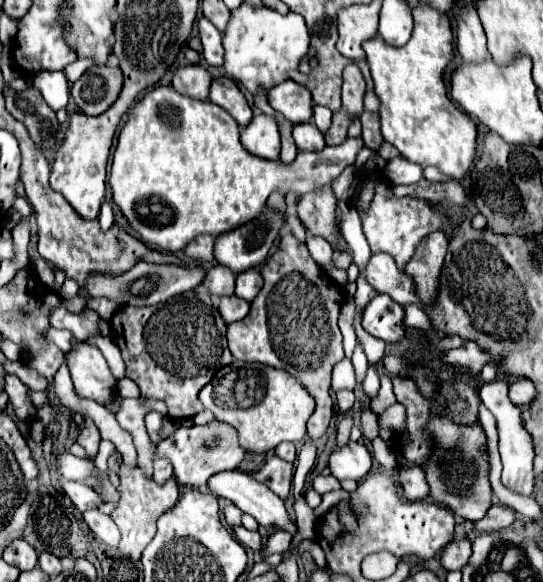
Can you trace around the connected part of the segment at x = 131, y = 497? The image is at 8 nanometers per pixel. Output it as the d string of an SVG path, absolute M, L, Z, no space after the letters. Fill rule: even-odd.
M125 463L119 469L119 479L121 479L121 499L119 499L119 507L111 513L113 521L117 523L117 527L121 531L119 551L123 555L127 555L129 559L139 559L145 545L149 545L149 541L155 537L157 517L177 501L179 485L177 485L175 477L171 477L163 485L159 485L159 483L155 483L155 479L145 477L145 473L139 467L129 467Z

